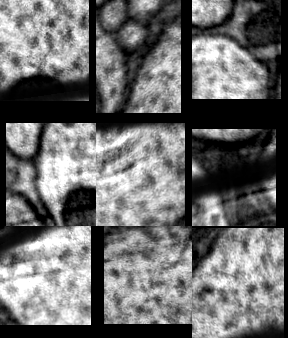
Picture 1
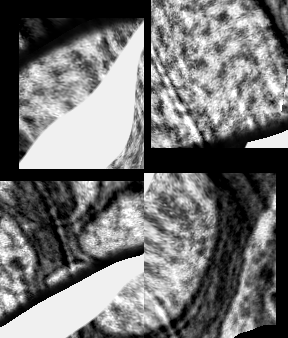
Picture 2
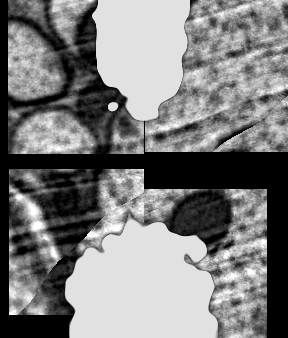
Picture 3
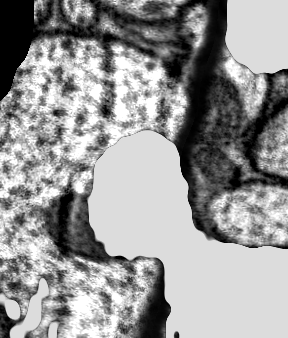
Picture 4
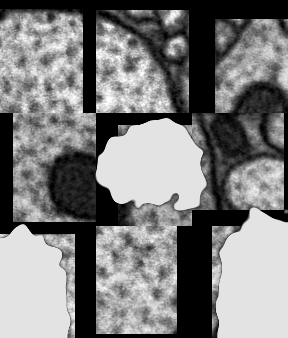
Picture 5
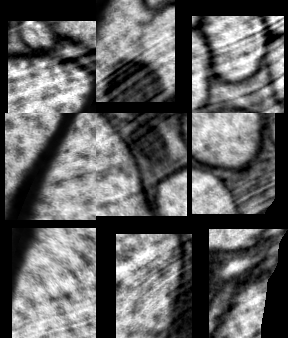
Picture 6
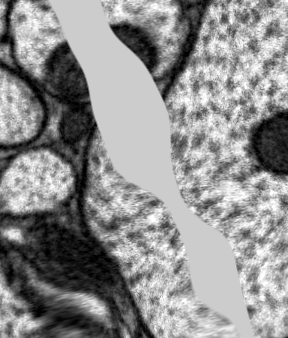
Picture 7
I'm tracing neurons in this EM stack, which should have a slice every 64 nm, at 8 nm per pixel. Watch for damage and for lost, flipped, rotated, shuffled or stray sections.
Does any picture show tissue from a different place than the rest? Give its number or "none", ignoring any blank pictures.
none

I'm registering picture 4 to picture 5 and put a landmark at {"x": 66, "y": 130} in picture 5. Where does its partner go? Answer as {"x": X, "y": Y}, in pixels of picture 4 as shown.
{"x": 63, "y": 168}

